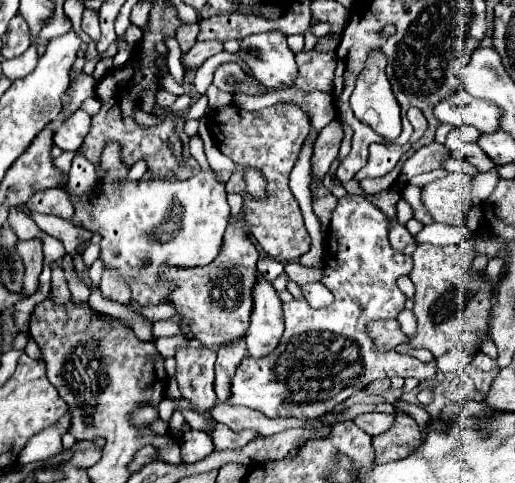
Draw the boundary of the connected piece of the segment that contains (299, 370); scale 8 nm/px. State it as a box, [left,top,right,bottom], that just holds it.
[231,194,437,418]

